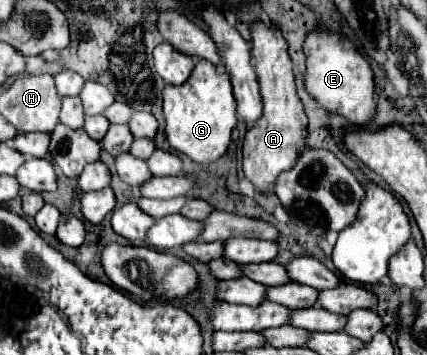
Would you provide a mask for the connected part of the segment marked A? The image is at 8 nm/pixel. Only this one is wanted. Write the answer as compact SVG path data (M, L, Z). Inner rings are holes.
M252 25L252 63L264 99L264 113L262 119L252 129L248 129L244 137L242 169L258 193L274 193L272 183L276 185L276 177L292 169L292 165L296 165L300 159L302 149L306 147L308 117L294 87L294 71L288 57L288 45L274 25Z

